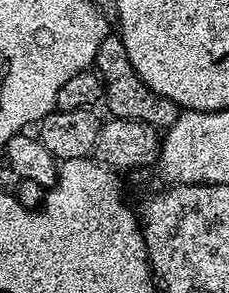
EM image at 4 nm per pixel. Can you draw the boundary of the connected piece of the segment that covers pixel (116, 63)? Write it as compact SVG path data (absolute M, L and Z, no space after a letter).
M110 34L99 42L99 50L93 61L95 71L103 85L103 104L109 107L108 115L118 120L145 120L147 126L158 130L167 130L179 118L182 109L175 102L155 94L139 78L135 66L131 66L131 58L127 58L127 46L123 46L120 35Z

